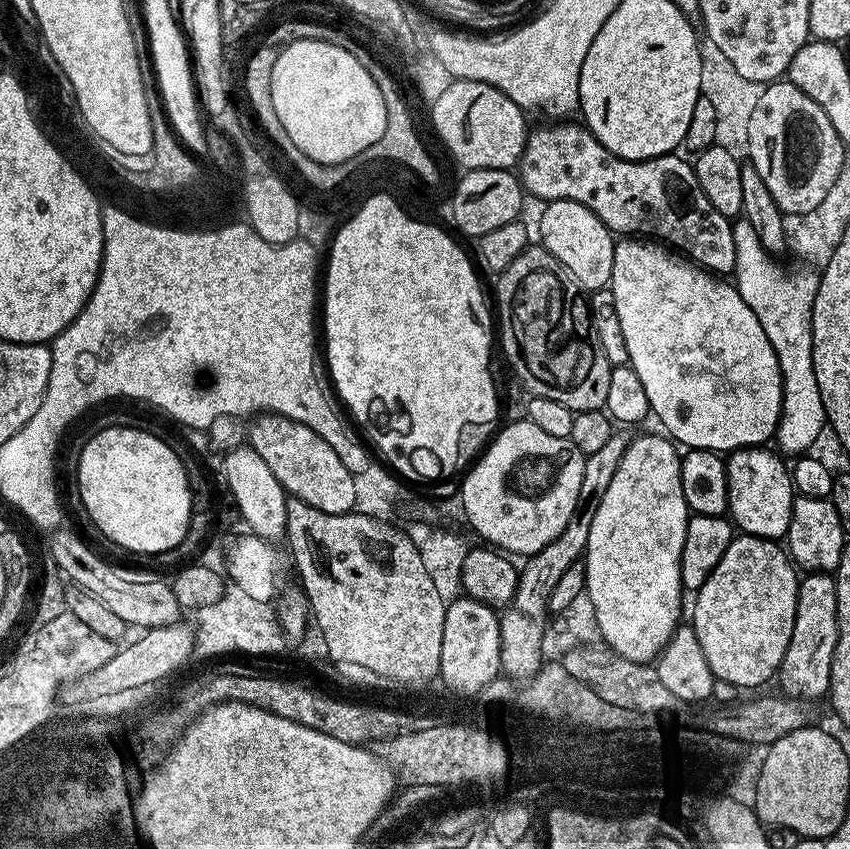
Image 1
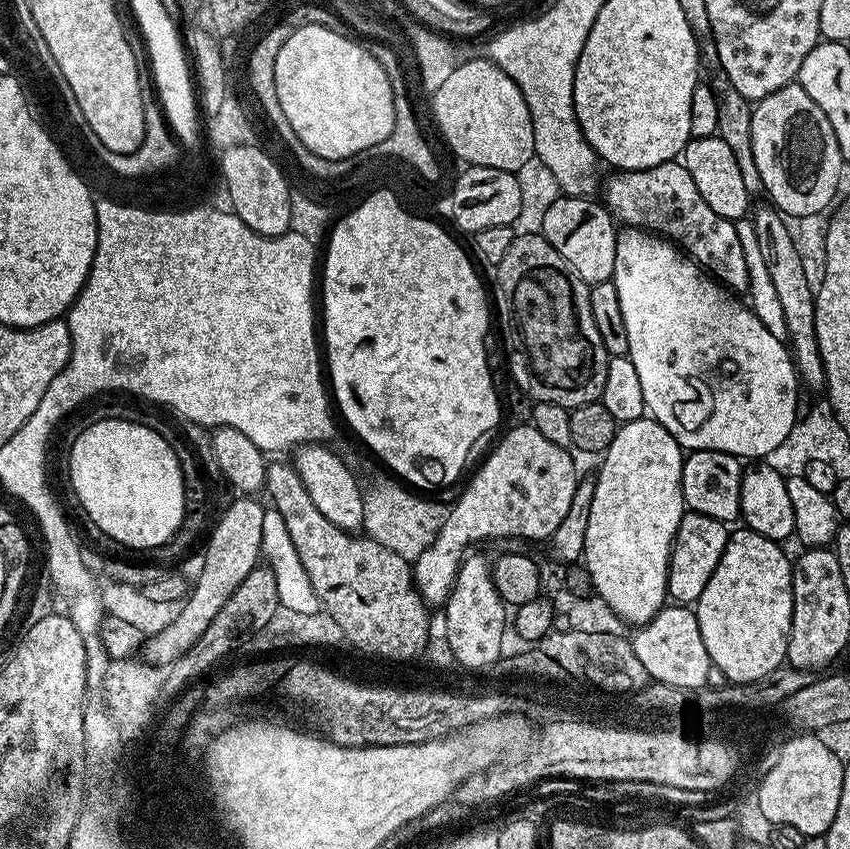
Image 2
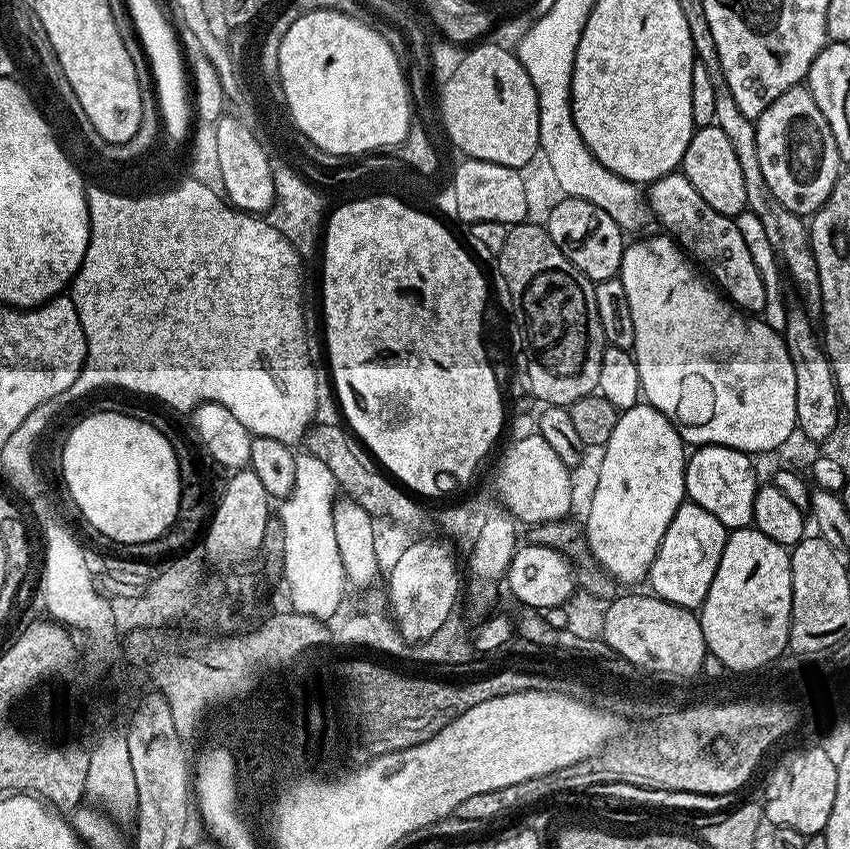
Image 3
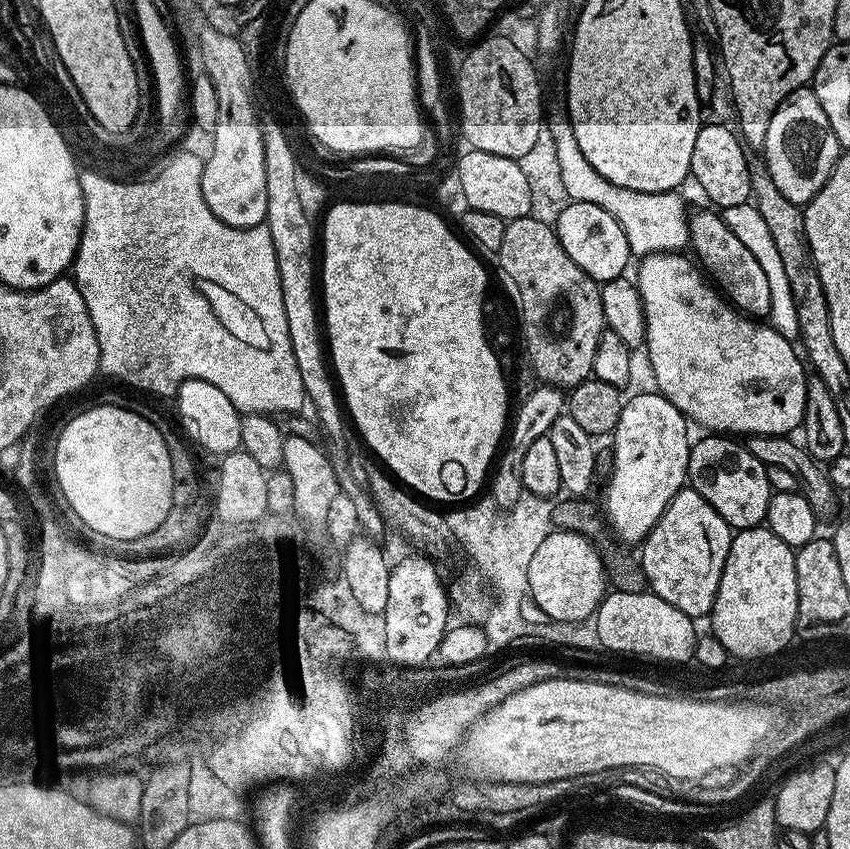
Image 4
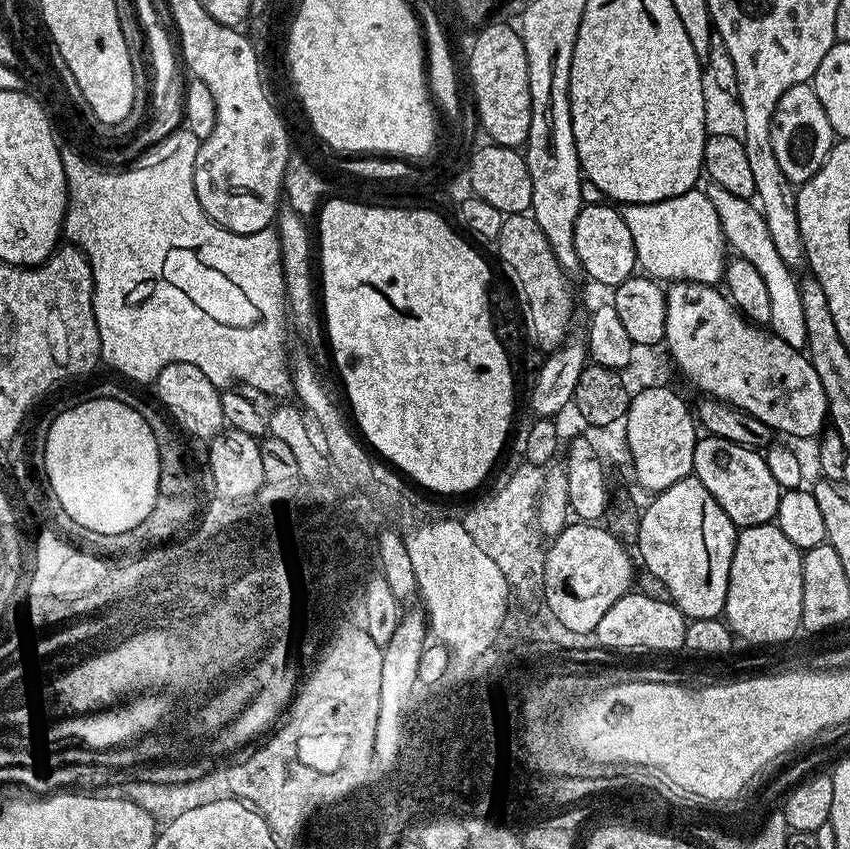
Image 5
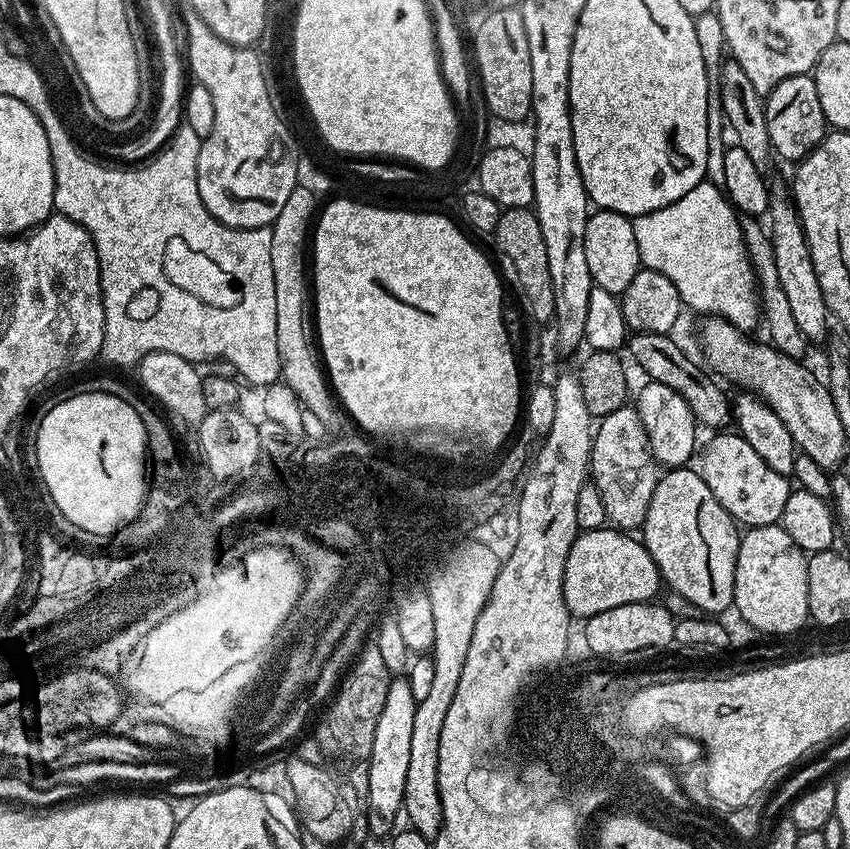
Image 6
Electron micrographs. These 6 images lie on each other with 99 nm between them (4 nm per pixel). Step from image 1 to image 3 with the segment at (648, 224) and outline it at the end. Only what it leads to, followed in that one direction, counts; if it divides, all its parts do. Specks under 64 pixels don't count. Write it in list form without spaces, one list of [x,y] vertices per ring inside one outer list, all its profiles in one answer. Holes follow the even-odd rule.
[[[680,170],[647,185],[646,203],[654,220],[664,227],[661,229],[715,281],[719,291],[727,299],[745,314],[763,313],[766,306],[766,286],[762,286],[762,274],[758,274],[758,266],[754,266],[754,258],[750,258],[746,238],[742,238],[742,230],[738,230],[733,217],[723,216],[718,214],[718,210],[712,209],[703,200],[702,194],[698,194],[698,190],[690,186]]]

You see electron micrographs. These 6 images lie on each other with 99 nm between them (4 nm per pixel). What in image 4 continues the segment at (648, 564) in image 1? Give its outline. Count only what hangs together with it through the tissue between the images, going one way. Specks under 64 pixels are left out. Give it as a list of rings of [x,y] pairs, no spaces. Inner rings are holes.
[[[659,391],[640,392],[637,396],[628,396],[624,409],[618,418],[616,431],[612,433],[612,477],[608,480],[608,489],[604,492],[604,512],[607,527],[611,535],[625,546],[639,545],[650,534],[650,530],[662,518],[666,506],[685,487],[688,479],[688,440],[689,421]]]

